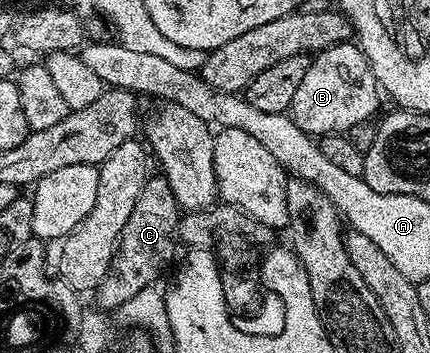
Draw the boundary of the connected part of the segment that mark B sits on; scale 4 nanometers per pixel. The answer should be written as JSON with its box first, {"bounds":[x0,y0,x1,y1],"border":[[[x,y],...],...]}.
{"bounds":[288,44,380,139],"border":[[[327,44],[321,53],[313,54],[308,72],[305,73],[296,99],[292,99],[288,113],[294,118],[300,131],[309,133],[315,139],[321,139],[327,133],[349,134],[356,123],[371,120],[378,109],[380,86],[368,59],[357,44]]]}

